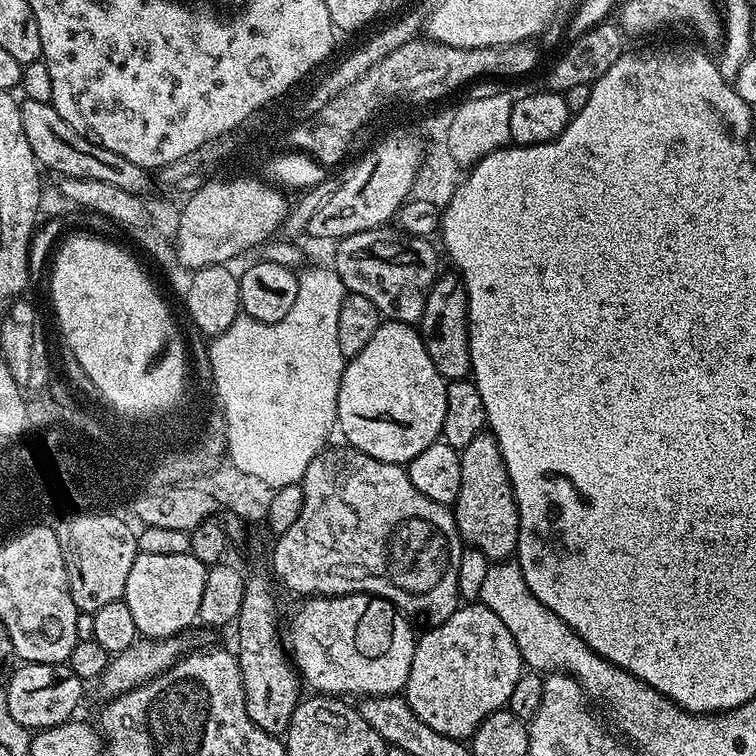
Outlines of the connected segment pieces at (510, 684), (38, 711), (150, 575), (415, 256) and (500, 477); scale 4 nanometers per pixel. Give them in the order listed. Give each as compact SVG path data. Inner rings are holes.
M468 602L446 622L419 633L402 695L426 726L467 741L486 717L507 705L521 671L520 651L502 618L482 603Z
M21 663L6 685L6 706L19 724L29 730L57 728L60 724L71 721L77 714L76 707L84 696L85 681L79 680L63 664Z
M140 552L130 566L130 578L126 578L124 601L130 606L130 615L134 617L134 626L141 637L149 640L167 640L179 637L193 623L197 623L199 606L202 601L203 587L209 569L191 554L146 554Z
M392 226L362 230L362 234L350 234L335 245L334 267L345 289L370 298L384 320L416 326L424 316L427 296L442 272L432 243L431 239L408 236Z
M485 430L470 446L459 449L459 454L462 482L458 486L454 515L461 541L469 548L477 548L489 562L507 561L516 551L520 515L506 462L502 462L502 450L498 450L491 432Z

